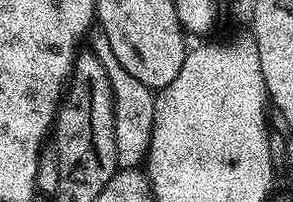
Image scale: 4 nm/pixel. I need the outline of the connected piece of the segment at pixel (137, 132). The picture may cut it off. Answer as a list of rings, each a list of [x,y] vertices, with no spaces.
[[[97,23],[91,25],[86,36],[86,43],[89,43],[87,45],[89,52],[96,55],[103,64],[109,85],[112,87],[114,138],[116,139],[118,166],[123,169],[139,168],[145,162],[147,151],[150,149],[155,119],[155,94],[146,84],[140,82],[140,79],[133,78],[121,65],[120,59],[117,58],[109,44],[108,35],[105,34],[102,25]]]

